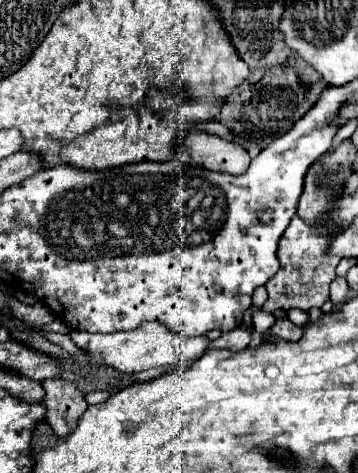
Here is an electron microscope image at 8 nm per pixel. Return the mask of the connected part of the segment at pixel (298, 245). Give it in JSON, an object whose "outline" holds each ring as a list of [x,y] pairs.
{"outline":[[[293,217],[293,223],[285,229],[283,237],[279,239],[279,249],[277,249],[281,267],[275,273],[275,277],[265,285],[269,291],[269,299],[263,305],[263,311],[277,311],[277,309],[291,309],[299,307],[303,311],[311,307],[321,307],[327,297],[329,297],[329,283],[335,277],[335,267],[341,261],[341,257],[329,257],[325,253],[325,241],[301,221],[301,217]]]}

